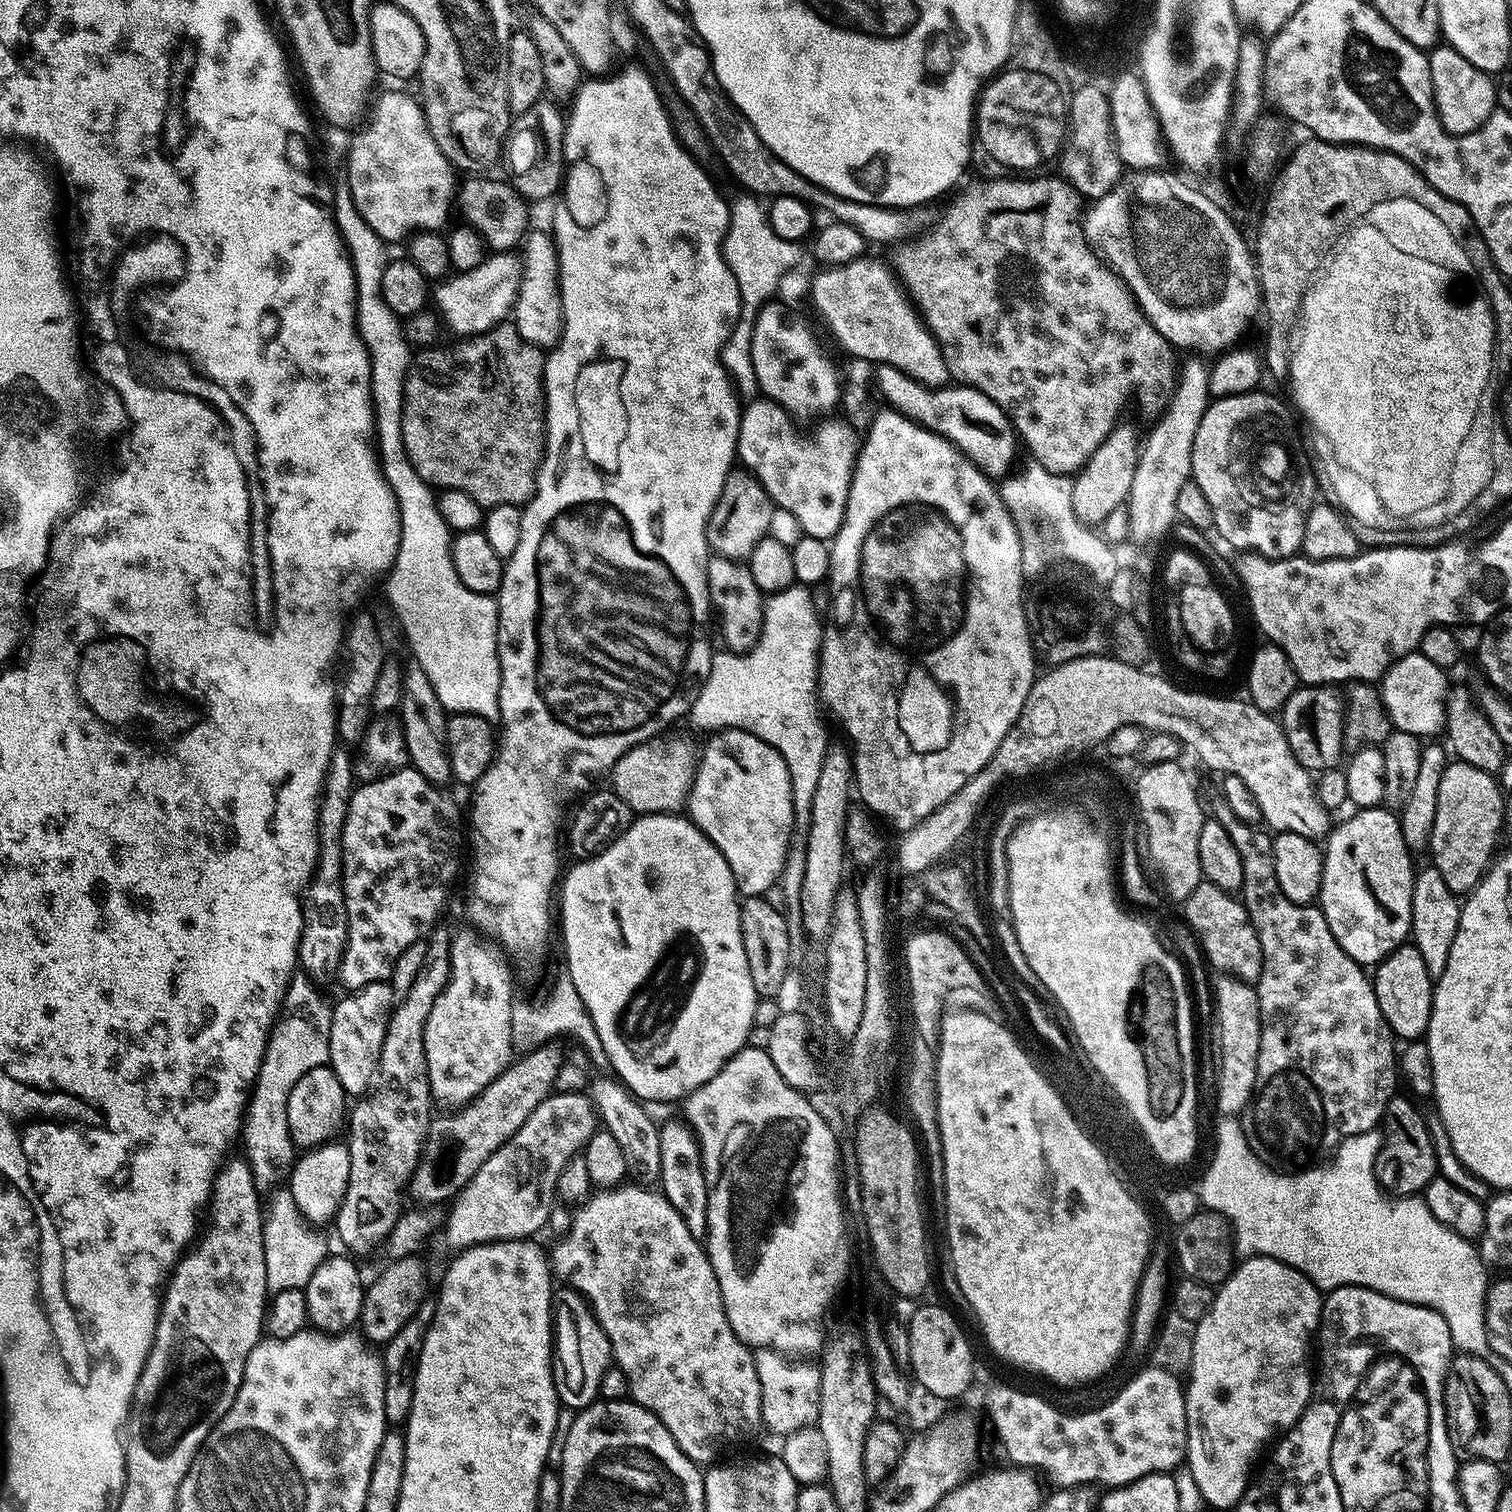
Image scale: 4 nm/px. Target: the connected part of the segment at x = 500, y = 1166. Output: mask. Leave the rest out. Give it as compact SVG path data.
M553 1093L545 1097L536 1107L534 1114L514 1133L506 1143L470 1178L470 1182L451 1201L446 1212L446 1223L442 1236L448 1239L452 1250L472 1248L476 1244L492 1244L495 1240L526 1240L535 1237L536 1231L543 1226L551 1214L548 1203L556 1196L558 1174L562 1166L569 1164L587 1144L588 1139L598 1130L596 1106L585 1093Z

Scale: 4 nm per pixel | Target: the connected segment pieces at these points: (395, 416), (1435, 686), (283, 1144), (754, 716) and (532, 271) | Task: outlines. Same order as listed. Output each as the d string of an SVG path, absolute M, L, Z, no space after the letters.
M400 319L396 324L364 324L364 332L360 335L364 345L368 350L368 355L372 358L372 407L376 409L376 439L375 444L378 447L380 458L380 470L383 472L388 485L392 488L398 508L400 510L400 525L402 526L402 538L400 539L400 549L396 555L396 560L392 564L391 572L387 573L388 580L388 600L392 603L392 608L396 611L396 616L400 619L400 628L404 631L404 636L408 639L408 648L412 651L415 667L422 669L426 678L430 678L430 686L434 686L434 694L438 694L438 702L442 702L445 712L455 714L458 712L473 712L479 716L496 718L500 715L500 659L496 649L496 635L498 634L498 610L496 609L495 599L487 592L475 592L470 590L460 581L458 574L454 570L452 561L452 542L454 533L451 528L446 526L442 514L436 505L438 496L431 484L426 483L422 478L418 478L418 470L410 466L410 458L406 454L406 446L402 442L402 402L404 401L404 379L408 376L408 366L412 362L414 355L407 338L400 340L404 333L404 320Z
M1419 651L1395 660L1390 665L1379 689L1395 731L1409 732L1421 738L1436 738L1439 732L1441 735L1445 731L1450 683L1444 676L1447 676L1445 669L1434 666L1434 662L1420 655Z
M303 974L293 975L284 991L284 1001L268 1035L268 1045L248 1098L248 1111L242 1129L243 1155L252 1171L252 1181L260 1194L271 1194L289 1183L298 1159L296 1143L290 1138L286 1106L294 1082L312 1068L322 1068L330 1058L330 1022L332 1008L320 997L321 992Z
M801 583L771 593L764 606L764 628L756 645L748 652L720 650L713 655L710 674L690 713L690 720L700 728L746 730L774 746L790 770L794 814L798 818L807 817L812 808L814 786L830 743L818 703L820 616L811 591Z
M529 231L523 241L524 273L516 295L514 323L522 338L541 350L551 350L560 340L560 332L564 328L564 311L560 301L560 259L556 253L556 241L545 232Z

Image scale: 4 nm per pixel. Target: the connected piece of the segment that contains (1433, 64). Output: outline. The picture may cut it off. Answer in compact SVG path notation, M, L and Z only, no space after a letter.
M1437 46L1427 53L1430 66L1432 97L1442 126L1452 136L1465 136L1478 130L1497 111L1496 82L1489 73L1478 70L1474 62L1466 62L1451 46Z

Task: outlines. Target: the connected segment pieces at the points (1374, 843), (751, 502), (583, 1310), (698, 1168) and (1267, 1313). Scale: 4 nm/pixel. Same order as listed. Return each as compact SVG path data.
M1381 806L1379 808L1362 808L1353 811L1353 813L1353 816L1349 820L1342 821L1337 828L1335 825L1329 831L1326 843L1323 845L1324 869L1322 870L1322 886L1320 887L1318 897L1318 907L1323 912L1330 930L1334 934L1334 938L1338 942L1338 946L1342 946L1342 950L1346 950L1346 954L1350 954L1350 958L1354 958L1362 966L1375 966L1381 960L1388 957L1394 949L1400 947L1401 944L1409 939L1412 930L1412 891L1414 890L1414 882L1416 881L1416 872L1414 871L1414 867L1412 868L1414 856L1413 853L1409 852L1406 842L1402 838L1400 817L1395 811Z
M747 470L729 472L726 482L722 486L722 494L710 514L704 531L709 549L713 553L726 556L731 560L747 561L754 546L758 546L758 542L762 542L762 538L767 535L774 508L775 504L766 494L765 488L751 472Z
M560 1286L553 1291L552 1322L556 1394L563 1407L577 1410L585 1408L599 1397L602 1374L613 1367L612 1347L598 1318L592 1313L592 1307L574 1288Z
M683 1119L668 1120L659 1125L660 1145L662 1146L662 1170L660 1171L659 1187L664 1197L682 1214L682 1222L686 1222L686 1230L697 1238L703 1237L708 1231L708 1191L706 1190L706 1178L704 1177L704 1157L700 1154L700 1143L696 1141L696 1134L688 1127Z
M1249 1255L1244 1265L1237 1267L1232 1275L1219 1285L1218 1291L1212 1297L1210 1310L1195 1325L1196 1332L1191 1333L1192 1338L1192 1361L1190 1372L1192 1381L1186 1384L1184 1401L1186 1402L1186 1426L1188 1427L1188 1458L1186 1467L1194 1476L1194 1481L1198 1484L1201 1496L1205 1505L1212 1508L1235 1509L1244 1497L1244 1492L1248 1489L1250 1477L1253 1475L1254 1467L1252 1463L1256 1459L1261 1459L1260 1451L1264 1447L1267 1449L1281 1434L1287 1433L1288 1429L1298 1422L1298 1418L1306 1410L1306 1406L1312 1403L1312 1393L1314 1391L1314 1372L1308 1369L1308 1351L1313 1351L1314 1337L1320 1327L1320 1306L1322 1303L1322 1293L1314 1286L1310 1278L1306 1278L1298 1270L1294 1270L1289 1264L1284 1264L1280 1260L1275 1260L1269 1256Z

